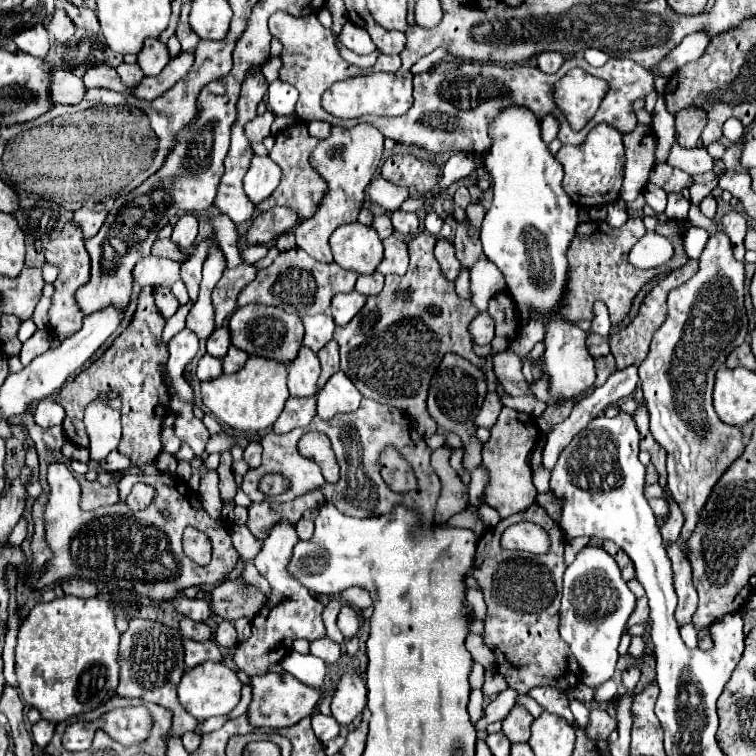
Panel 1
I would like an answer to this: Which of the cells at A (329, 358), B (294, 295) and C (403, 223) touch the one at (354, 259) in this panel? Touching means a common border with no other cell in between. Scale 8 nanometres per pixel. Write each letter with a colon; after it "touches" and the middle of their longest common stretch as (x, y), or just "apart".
A: apart
B: touches (345, 268)
C: apart

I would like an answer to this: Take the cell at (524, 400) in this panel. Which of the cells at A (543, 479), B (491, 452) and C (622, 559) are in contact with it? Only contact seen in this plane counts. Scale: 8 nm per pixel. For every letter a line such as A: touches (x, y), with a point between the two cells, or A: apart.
A: apart
B: touches (520, 412)
C: apart

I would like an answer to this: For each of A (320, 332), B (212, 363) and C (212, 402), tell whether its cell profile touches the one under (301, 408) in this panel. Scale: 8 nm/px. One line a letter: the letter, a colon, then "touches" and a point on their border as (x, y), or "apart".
A: apart
B: apart
C: touches (278, 416)

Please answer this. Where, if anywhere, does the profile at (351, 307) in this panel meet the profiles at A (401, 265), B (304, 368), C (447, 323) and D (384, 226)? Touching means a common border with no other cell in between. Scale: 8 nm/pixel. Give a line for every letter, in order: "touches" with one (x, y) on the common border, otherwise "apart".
A: apart
B: apart
C: touches (356, 314)
D: apart

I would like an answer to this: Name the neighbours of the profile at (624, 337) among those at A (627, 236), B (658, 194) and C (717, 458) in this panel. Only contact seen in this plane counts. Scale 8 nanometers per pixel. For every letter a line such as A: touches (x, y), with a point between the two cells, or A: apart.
A: touches (676, 270)
B: apart
C: touches (666, 311)

